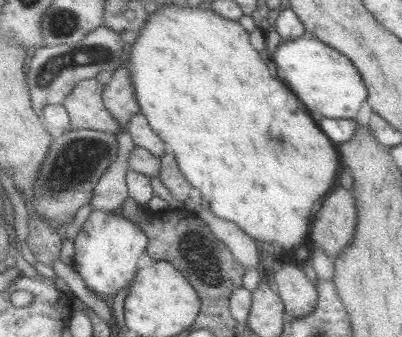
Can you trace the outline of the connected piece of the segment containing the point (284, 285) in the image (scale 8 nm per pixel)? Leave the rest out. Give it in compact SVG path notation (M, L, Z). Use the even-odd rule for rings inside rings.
M279 260L273 276L273 286L285 305L286 318L296 319L313 311L319 295L301 265Z

